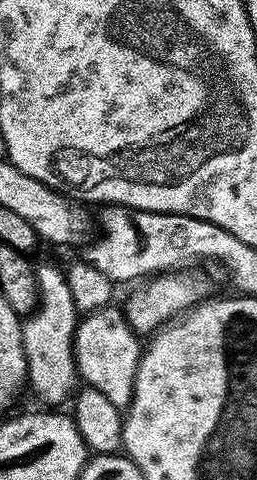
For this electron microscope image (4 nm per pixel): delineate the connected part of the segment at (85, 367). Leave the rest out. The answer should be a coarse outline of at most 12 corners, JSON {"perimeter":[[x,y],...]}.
{"perimeter":[[119,306],[77,322],[79,378],[132,403],[141,340]]}

